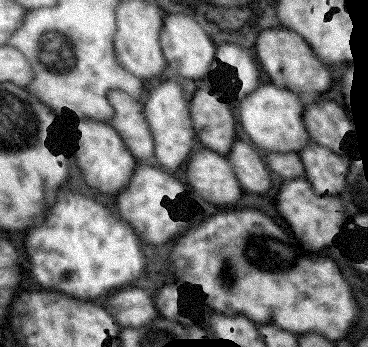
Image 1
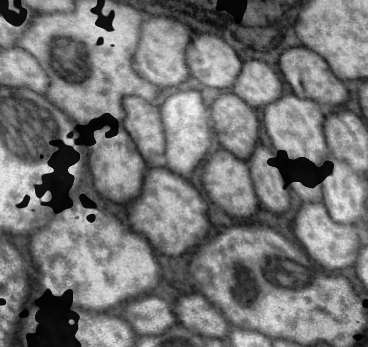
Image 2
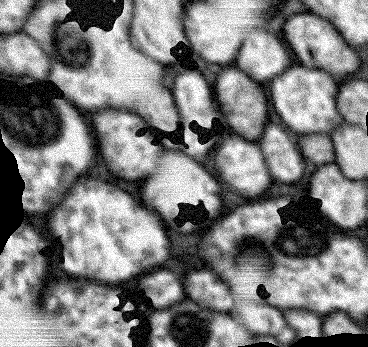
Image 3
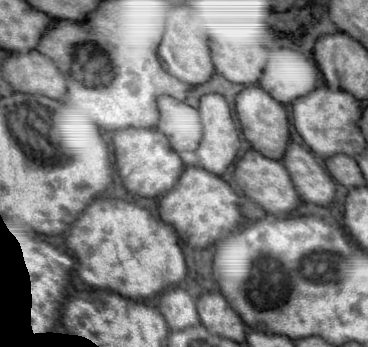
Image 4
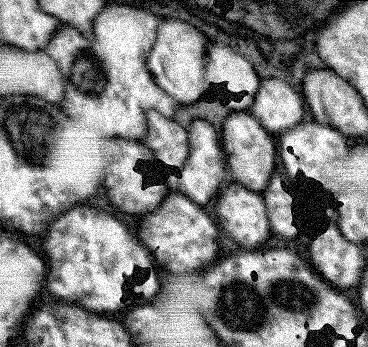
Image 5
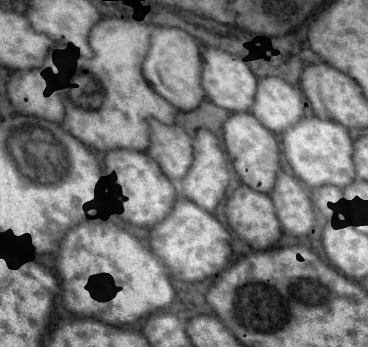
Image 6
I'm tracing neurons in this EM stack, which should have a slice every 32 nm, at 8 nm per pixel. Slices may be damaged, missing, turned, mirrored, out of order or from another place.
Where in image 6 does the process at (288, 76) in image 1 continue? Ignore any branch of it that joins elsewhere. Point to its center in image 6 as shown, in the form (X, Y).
(337, 97)

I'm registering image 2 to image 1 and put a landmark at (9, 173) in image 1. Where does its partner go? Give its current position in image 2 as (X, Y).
(23, 178)

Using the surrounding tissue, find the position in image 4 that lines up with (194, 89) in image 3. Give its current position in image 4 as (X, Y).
(216, 108)

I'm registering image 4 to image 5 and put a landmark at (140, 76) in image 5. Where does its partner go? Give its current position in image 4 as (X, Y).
(151, 65)

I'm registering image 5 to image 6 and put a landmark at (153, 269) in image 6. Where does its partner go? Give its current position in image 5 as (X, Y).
(140, 259)

